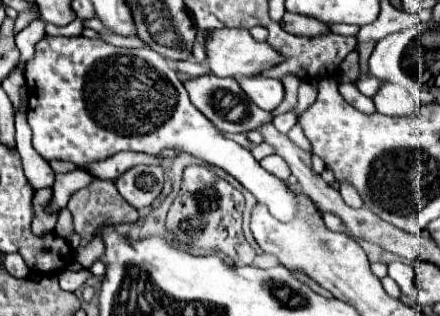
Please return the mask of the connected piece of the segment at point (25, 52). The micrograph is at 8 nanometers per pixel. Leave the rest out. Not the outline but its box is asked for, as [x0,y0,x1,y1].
[17,19,45,73]

